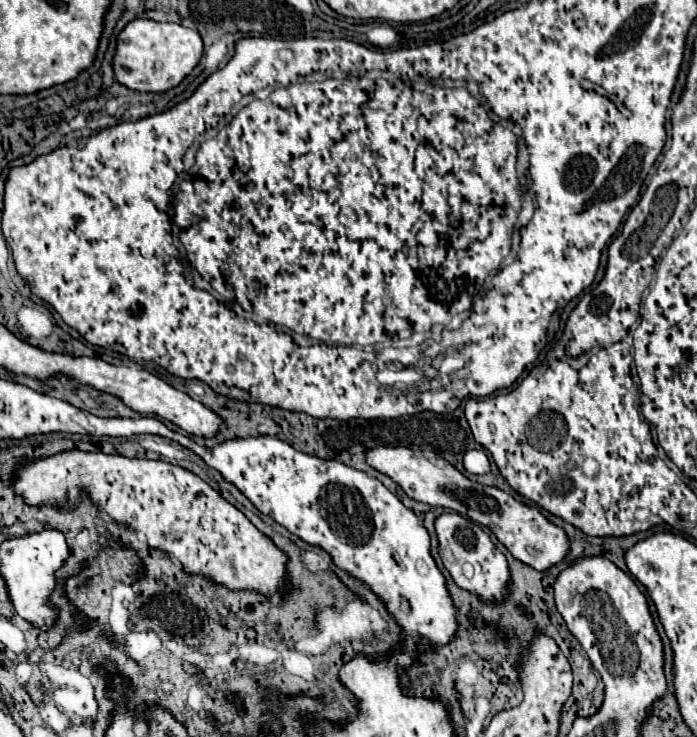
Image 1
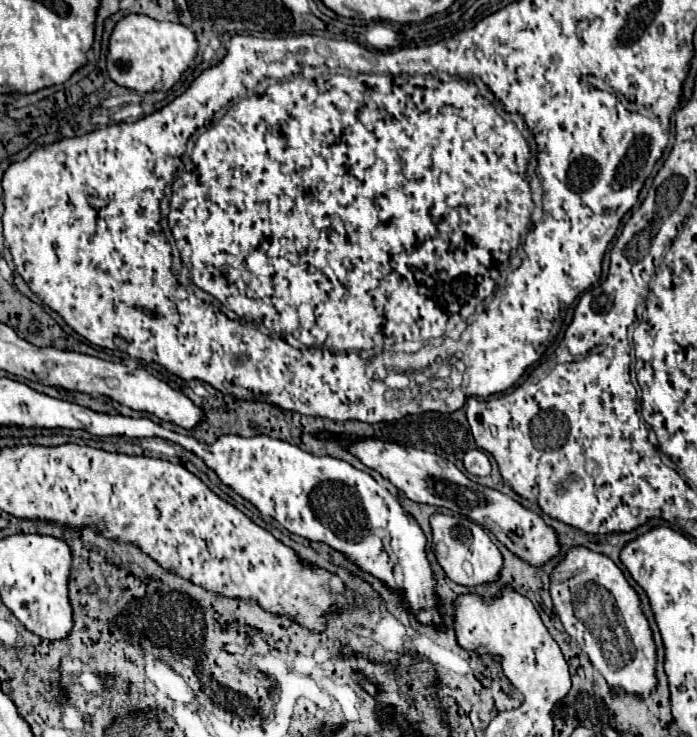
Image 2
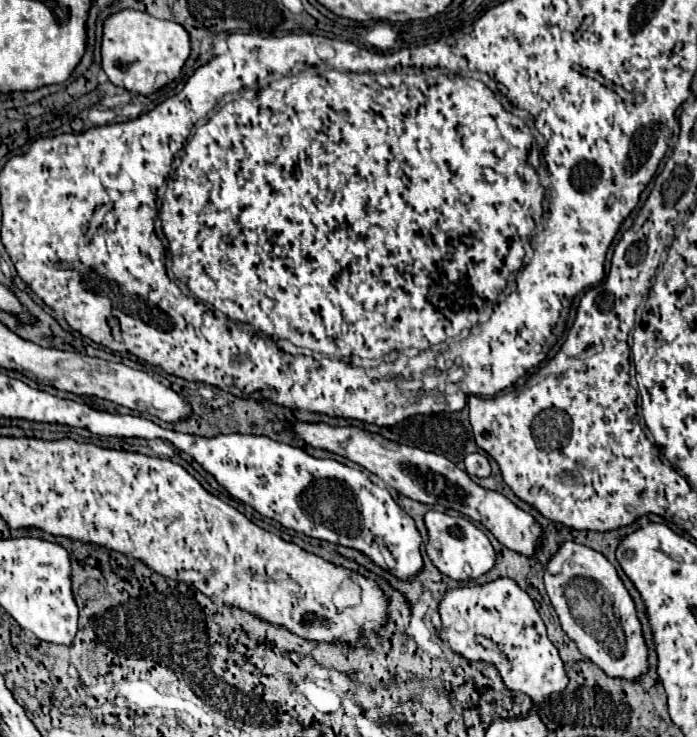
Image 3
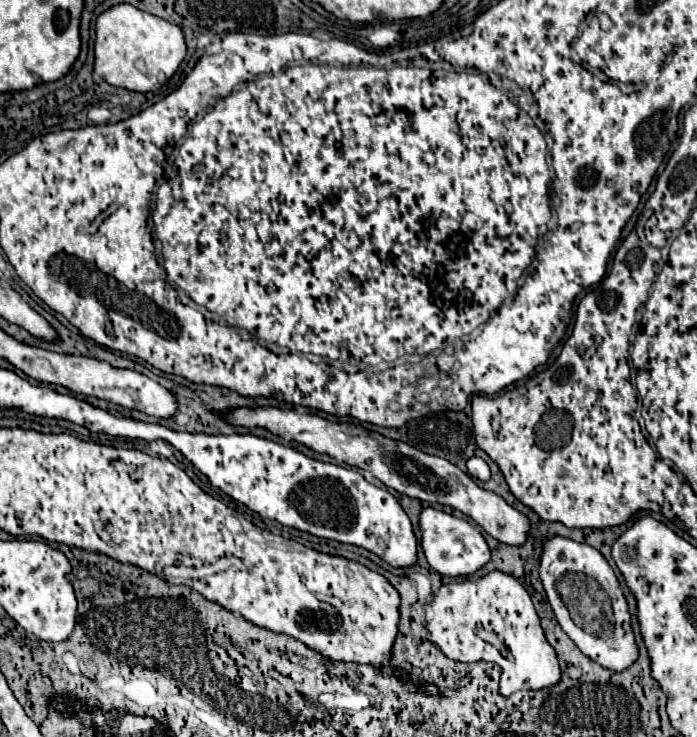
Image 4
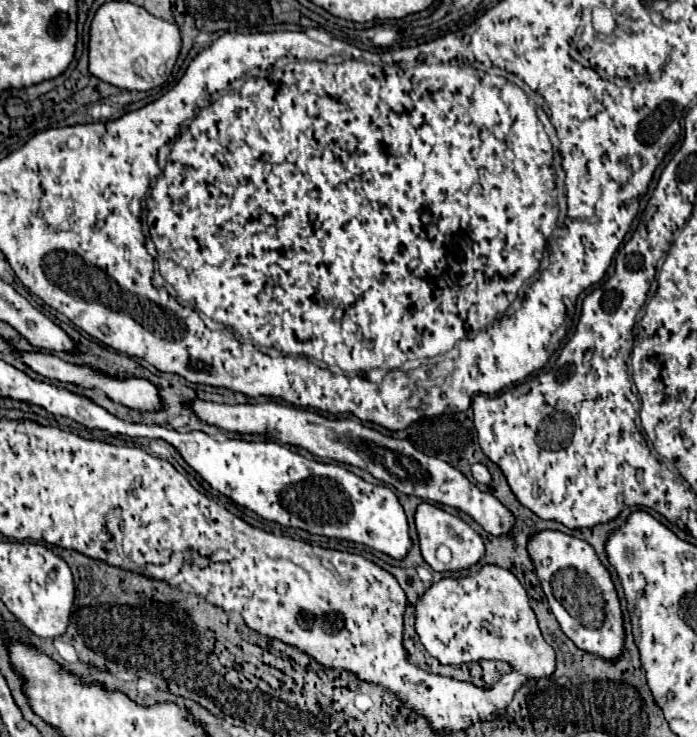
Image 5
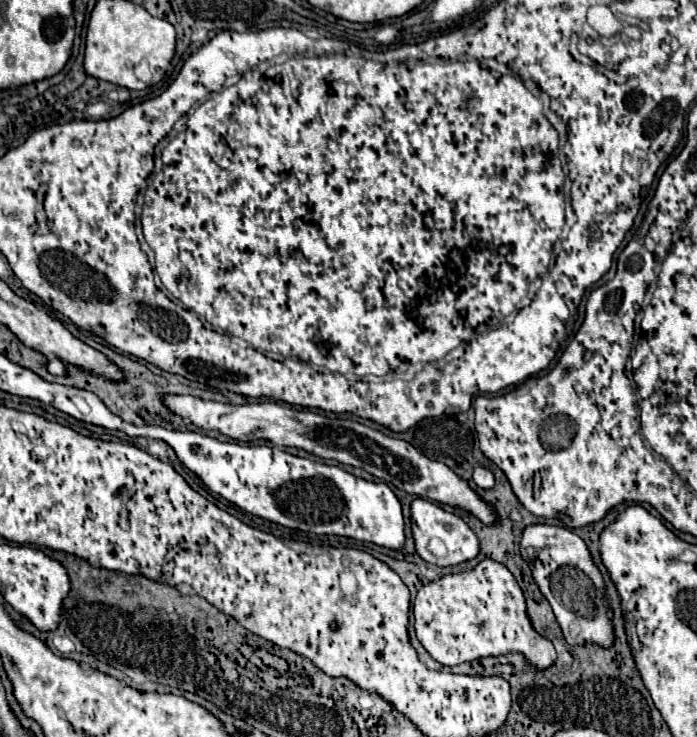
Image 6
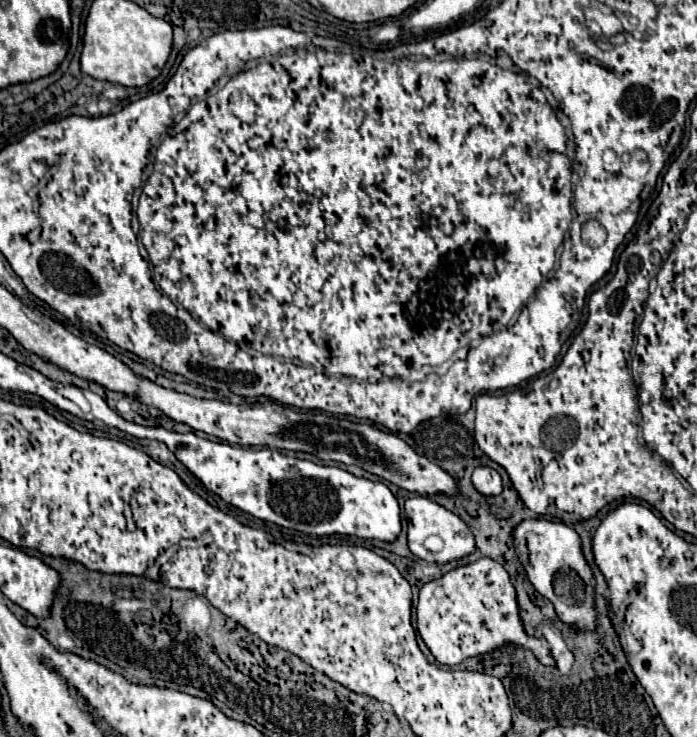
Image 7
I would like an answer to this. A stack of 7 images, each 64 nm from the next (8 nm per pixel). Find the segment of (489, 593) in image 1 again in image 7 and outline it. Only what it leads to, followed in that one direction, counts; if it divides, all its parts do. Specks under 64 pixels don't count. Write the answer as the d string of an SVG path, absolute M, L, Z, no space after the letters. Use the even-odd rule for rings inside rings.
M414 496L414 498L408 498L404 502L404 514L408 518L408 548L414 556L426 560L426 562L434 562L434 564L446 564L446 562L452 562L452 560L458 560L470 552L474 552L474 536L472 532L468 530L468 526L456 516L452 514L450 510L446 510L444 506L440 506L438 502L434 502L432 498L428 496ZM428 536L440 536L442 542L444 542L444 548L440 552L430 552L424 548L424 540Z

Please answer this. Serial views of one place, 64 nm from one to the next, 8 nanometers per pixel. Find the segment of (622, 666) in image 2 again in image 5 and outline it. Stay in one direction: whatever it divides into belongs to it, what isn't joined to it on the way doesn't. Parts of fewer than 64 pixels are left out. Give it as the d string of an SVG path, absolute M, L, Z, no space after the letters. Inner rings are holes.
M540 530L528 538L528 554L562 632L580 648L604 660L618 660L624 644L622 612L608 570L600 564L594 548L560 530Z

